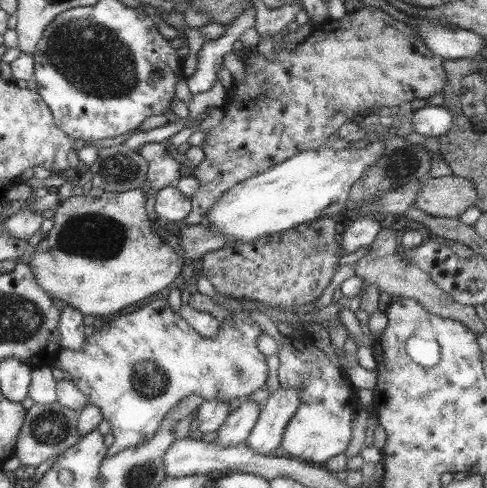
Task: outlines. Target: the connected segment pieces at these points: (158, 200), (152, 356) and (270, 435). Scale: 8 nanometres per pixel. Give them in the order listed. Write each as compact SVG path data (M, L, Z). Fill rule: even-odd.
M175 184L160 188L155 196L154 211L163 221L170 225L183 220L190 211L190 197L183 196Z
M159 298L135 312L123 314L115 320L111 318L109 324L85 338L77 352L60 348L51 367L67 372L70 382L85 395L86 404L92 404L101 411L103 420L111 427L114 439L106 451L106 456L111 457L121 450L151 440L167 412L190 394L198 394L203 401L220 400L228 403L233 398L242 400L261 388L268 375L266 358L256 347L257 337L261 333L249 312L239 310L232 314L229 321L219 324L215 337L201 337L178 313L171 310L167 300Z
M298 384L298 386L288 386L288 388L282 388L282 386L279 385L279 388L266 398L267 401L265 402L265 405L260 408L251 433L244 441L245 445L247 445L247 447L249 447L255 454L267 456L271 455L275 448L279 448L283 430L285 430L285 426L287 426L287 422L289 422L289 417L297 408L297 393L301 385L302 384Z

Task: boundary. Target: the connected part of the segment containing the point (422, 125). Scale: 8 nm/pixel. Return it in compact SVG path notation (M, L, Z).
M424 105L410 112L410 123L413 132L421 136L438 137L451 124L450 112L442 105Z

